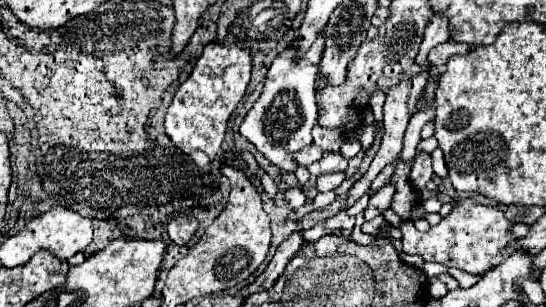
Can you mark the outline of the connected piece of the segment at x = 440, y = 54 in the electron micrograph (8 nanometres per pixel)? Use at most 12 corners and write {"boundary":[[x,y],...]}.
{"boundary":[[440,43],[428,53],[432,65],[444,65],[452,55],[466,55],[464,43]]}

